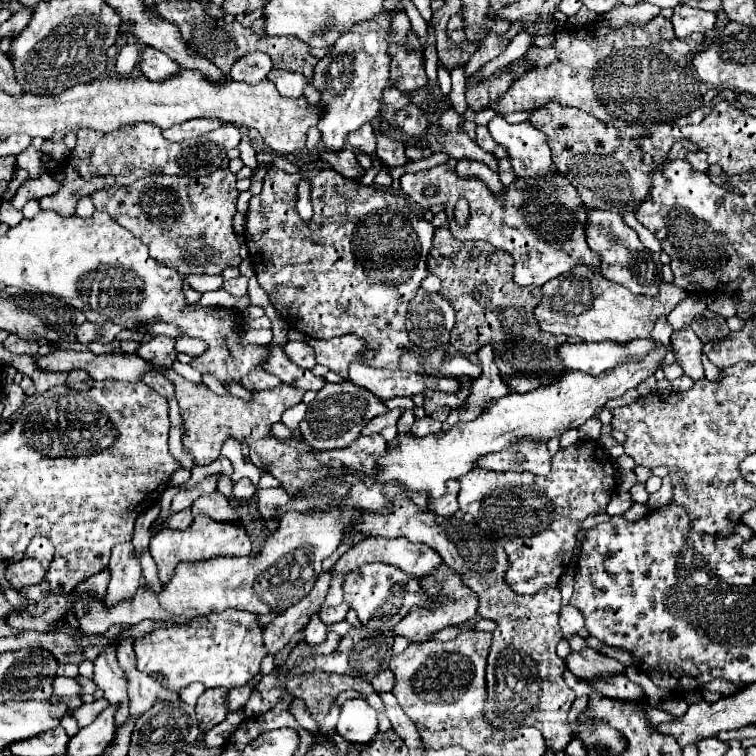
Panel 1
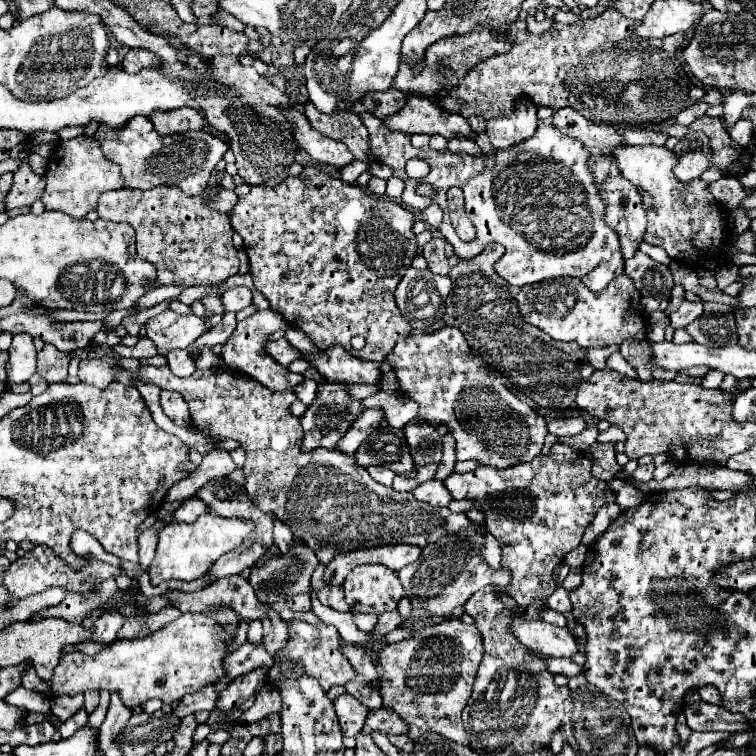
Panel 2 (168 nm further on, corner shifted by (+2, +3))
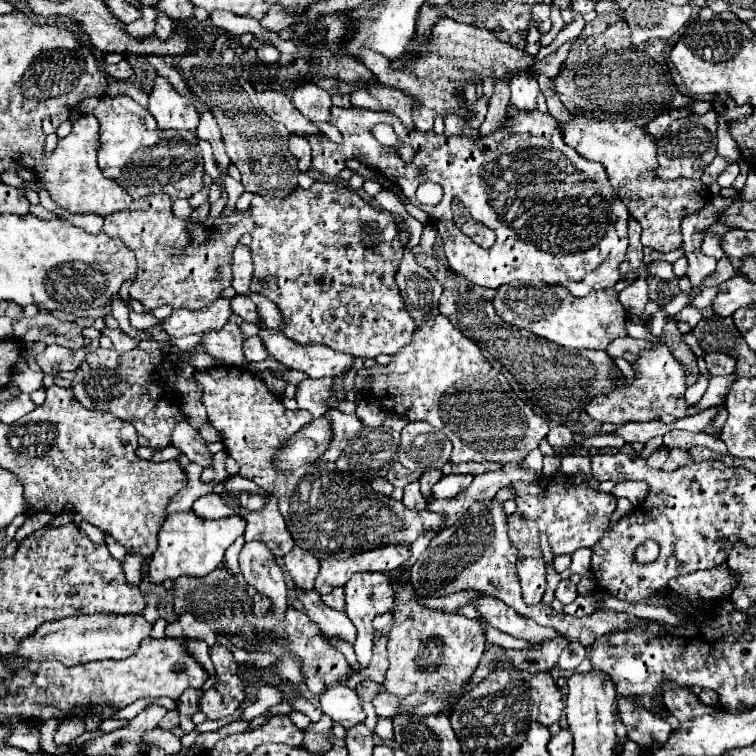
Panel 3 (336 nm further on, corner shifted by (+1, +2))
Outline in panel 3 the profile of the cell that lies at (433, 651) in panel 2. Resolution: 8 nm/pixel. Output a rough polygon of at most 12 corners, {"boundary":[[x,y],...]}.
{"boundary":[[392,575],[384,689],[454,697],[482,623],[420,605]]}

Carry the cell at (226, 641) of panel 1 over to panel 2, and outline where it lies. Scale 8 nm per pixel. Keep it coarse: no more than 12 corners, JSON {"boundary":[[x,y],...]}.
{"boundary":[[187,612],[95,656],[67,654],[51,694],[117,690],[127,708],[225,676],[233,638]]}

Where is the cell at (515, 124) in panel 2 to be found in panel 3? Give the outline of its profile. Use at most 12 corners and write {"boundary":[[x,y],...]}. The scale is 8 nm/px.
{"boundary":[[518,73],[510,81],[514,109],[536,109],[538,81]]}

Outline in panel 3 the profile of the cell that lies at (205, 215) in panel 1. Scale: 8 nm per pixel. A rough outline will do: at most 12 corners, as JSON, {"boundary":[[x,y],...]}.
{"boundary":[[166,195],[104,217],[134,251],[130,295],[198,311],[230,287],[228,233],[172,215]]}

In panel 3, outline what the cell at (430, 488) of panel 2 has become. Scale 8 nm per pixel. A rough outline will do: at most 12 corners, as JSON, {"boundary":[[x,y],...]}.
{"boundary":[[418,481],[404,487],[406,509],[426,509]]}

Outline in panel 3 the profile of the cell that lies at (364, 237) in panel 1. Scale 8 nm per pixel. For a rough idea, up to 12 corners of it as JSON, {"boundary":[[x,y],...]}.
{"boundary":[[316,181],[254,197],[250,291],[362,359],[416,323],[398,219]]}

